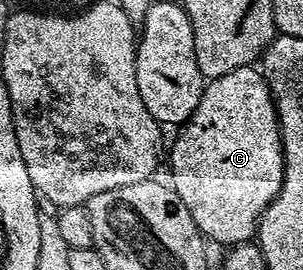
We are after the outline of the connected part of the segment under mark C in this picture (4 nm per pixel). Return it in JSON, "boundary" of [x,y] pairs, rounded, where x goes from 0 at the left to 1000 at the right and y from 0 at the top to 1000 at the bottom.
{"boundary":[[[845,241],[776,252],[743,281],[680,300],[657,400],[581,485],[584,515],[551,556],[551,615],[571,641],[574,711],[617,756],[630,815],[663,848],[693,900],[733,896],[733,915],[818,896],[848,863],[868,785],[927,707],[941,648],[941,581],[927,530],[927,463],[914,441],[914,389],[888,333],[871,270]]]}

